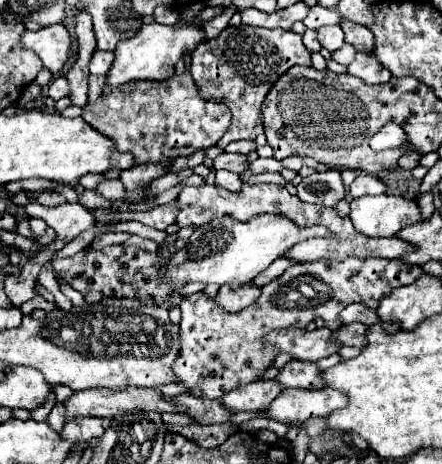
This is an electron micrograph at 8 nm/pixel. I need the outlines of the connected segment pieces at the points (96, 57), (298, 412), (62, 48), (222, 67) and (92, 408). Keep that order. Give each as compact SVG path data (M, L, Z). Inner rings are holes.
M95 51L93 57L91 57L91 63L89 63L89 71L91 75L105 75L107 69L111 67L115 55L113 53L107 53L107 51Z
M283 389L261 413L279 423L291 425L313 417L325 417L347 405L347 397L335 389Z
M57 23L51 27L43 27L39 31L25 31L21 35L21 45L25 49L35 51L43 61L43 67L57 75L69 57L71 37L67 29Z
M247 25L227 27L217 39L201 43L191 53L191 75L201 97L221 101L233 113L229 129L217 143L221 149L231 141L255 139L263 133L261 103L275 79L293 65L311 65L311 59L301 43L301 35L285 29L259 29Z
M127 387L121 391L111 389L89 389L89 391L73 391L73 395L61 401L65 409L65 419L75 417L107 417L113 419L123 411L183 411L179 405L171 405L163 399L163 395L155 389L145 387Z

